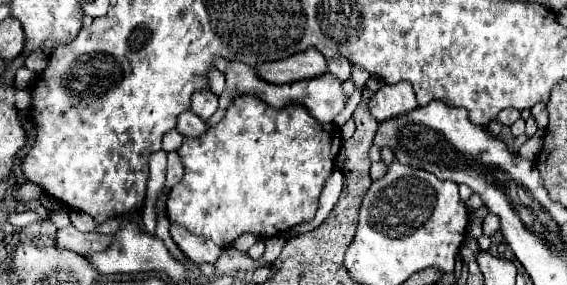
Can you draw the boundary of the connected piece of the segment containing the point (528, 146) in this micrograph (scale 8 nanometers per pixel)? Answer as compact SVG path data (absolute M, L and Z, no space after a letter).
M537 133L533 139L527 139L527 143L519 149L519 155L535 159L539 155L539 151L541 151L541 145L543 145L543 133Z

